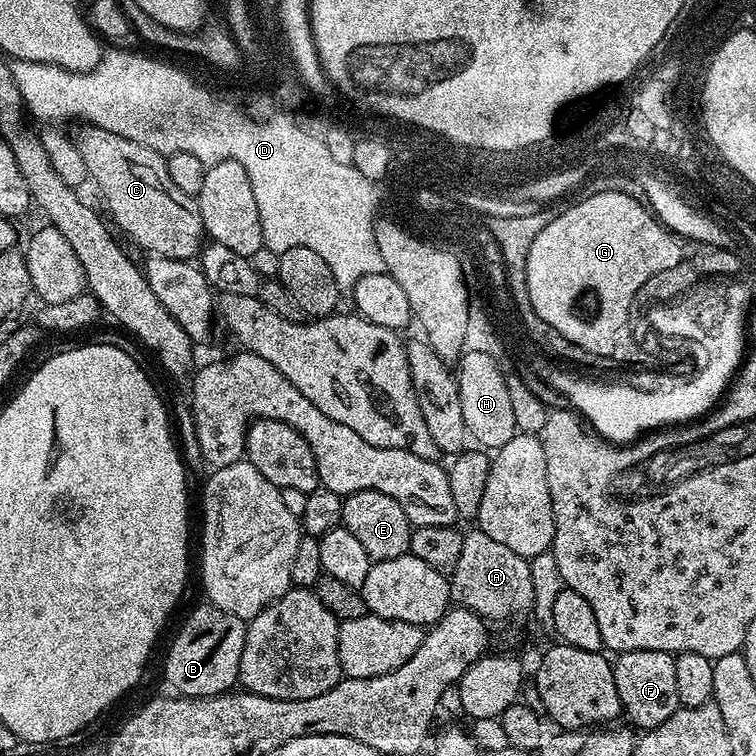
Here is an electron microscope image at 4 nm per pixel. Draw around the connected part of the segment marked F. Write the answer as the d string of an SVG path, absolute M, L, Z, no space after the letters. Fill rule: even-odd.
M630 650L619 653L612 660L614 687L618 690L623 715L625 717L628 715L627 723L629 725L635 726L637 729L640 727L640 730L657 728L662 726L662 722L666 722L666 718L670 718L670 714L674 714L681 708L682 705L678 698L678 677L674 675L675 661L676 656L673 653L662 650Z

